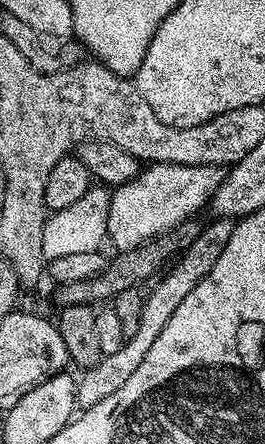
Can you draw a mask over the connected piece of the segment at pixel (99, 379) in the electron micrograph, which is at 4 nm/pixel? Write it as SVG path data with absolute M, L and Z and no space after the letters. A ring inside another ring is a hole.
M214 218L210 220L210 223L207 221L203 225L200 236L196 236L196 240L192 240L191 246L178 257L178 261L173 263L149 287L150 294L148 290L145 295L146 303L140 312L140 328L136 328L136 336L126 339L120 352L105 355L100 360L100 364L81 371L80 377L77 379L77 405L79 407L85 408L100 404L100 400L112 396L112 392L116 392L116 388L122 387L132 377L132 372L136 372L136 368L140 368L144 356L148 356L148 348L152 348L152 344L156 344L156 336L160 336L160 332L164 332L164 328L168 325L168 320L172 320L176 308L180 308L180 303L191 294L192 288L196 288L196 284L200 284L200 280L204 280L204 276L208 276L208 272L212 272L212 267L216 264L216 260L220 260L220 255L224 253L224 247L228 245L228 239L232 236L233 231L234 222L228 218Z

